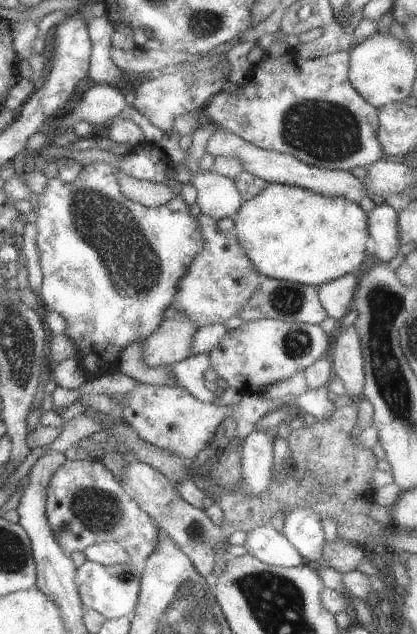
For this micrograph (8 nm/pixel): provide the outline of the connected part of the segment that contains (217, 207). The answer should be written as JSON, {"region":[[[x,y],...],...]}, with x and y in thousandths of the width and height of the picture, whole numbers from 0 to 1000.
{"region":[[[465,267],[458,290],[472,300],[472,325],[482,336],[516,347],[559,342],[585,317],[556,281],[513,273],[477,271]]]}

